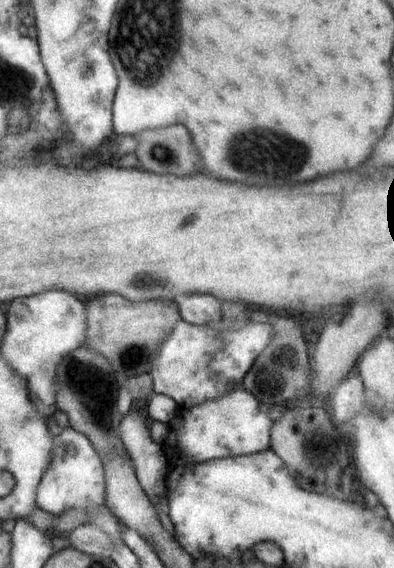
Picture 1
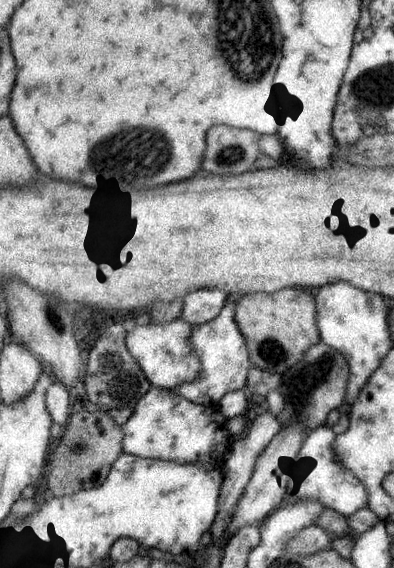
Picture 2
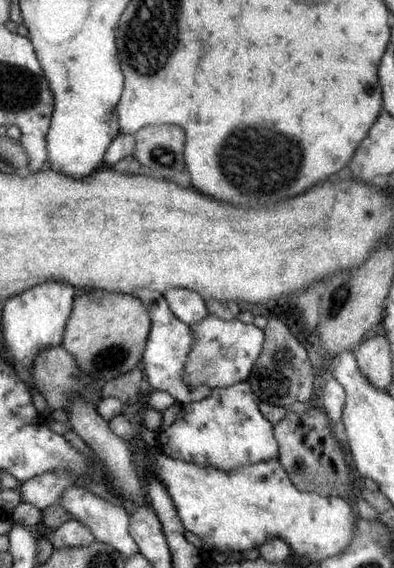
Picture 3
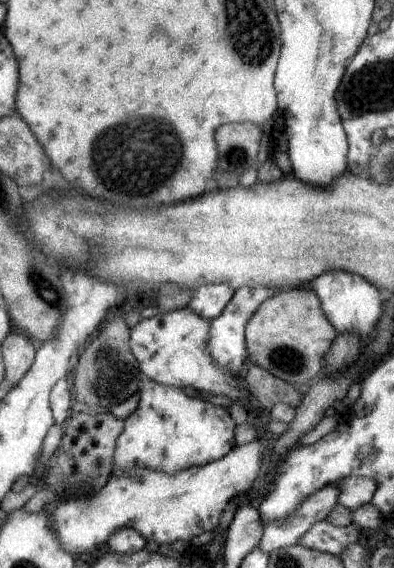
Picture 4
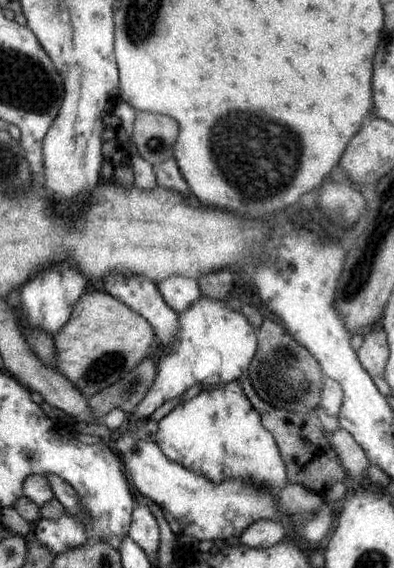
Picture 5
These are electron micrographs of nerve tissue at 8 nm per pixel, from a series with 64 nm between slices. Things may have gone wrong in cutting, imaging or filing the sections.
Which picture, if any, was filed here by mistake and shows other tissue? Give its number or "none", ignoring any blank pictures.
none

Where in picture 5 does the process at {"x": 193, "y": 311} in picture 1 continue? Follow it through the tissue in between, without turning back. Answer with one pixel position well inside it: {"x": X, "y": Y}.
{"x": 180, "y": 294}

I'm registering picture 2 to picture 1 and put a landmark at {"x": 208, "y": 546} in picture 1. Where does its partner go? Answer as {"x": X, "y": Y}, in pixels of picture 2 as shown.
{"x": 178, "y": 545}

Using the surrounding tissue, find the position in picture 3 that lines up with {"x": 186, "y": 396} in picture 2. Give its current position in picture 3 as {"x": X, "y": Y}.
{"x": 207, "y": 395}

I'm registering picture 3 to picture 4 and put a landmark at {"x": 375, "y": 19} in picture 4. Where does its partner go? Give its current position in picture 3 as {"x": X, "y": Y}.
{"x": 14, "y": 19}

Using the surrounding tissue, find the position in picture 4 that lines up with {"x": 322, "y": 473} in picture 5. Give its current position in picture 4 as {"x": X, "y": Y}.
{"x": 70, "y": 476}

